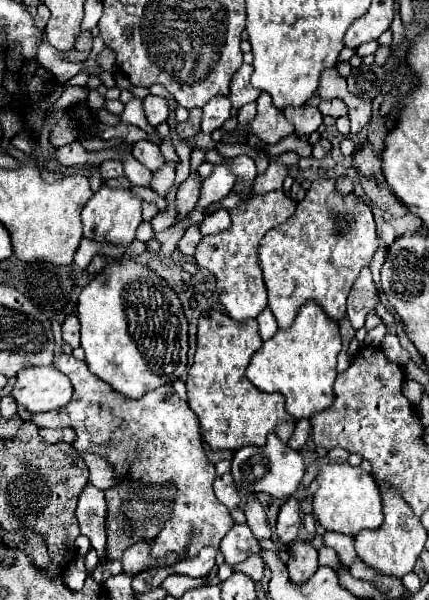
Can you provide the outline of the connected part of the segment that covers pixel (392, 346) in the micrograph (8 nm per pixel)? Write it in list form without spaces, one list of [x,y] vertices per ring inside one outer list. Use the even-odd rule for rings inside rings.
[[[387,333],[385,335],[385,339],[381,343],[381,349],[387,355],[387,359],[391,359],[397,365],[405,365],[409,361],[409,353],[399,345],[397,335],[393,335],[393,333]]]

